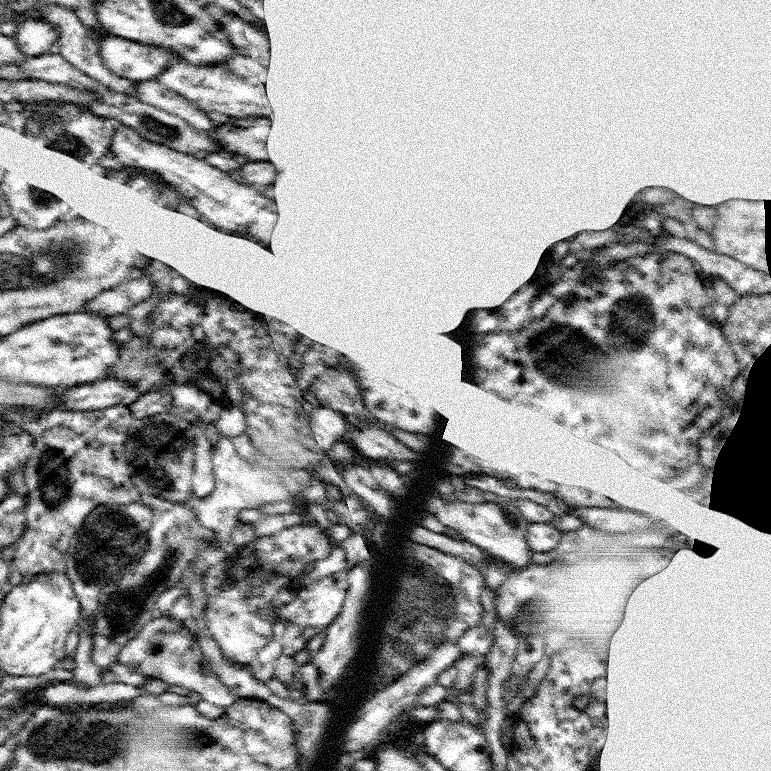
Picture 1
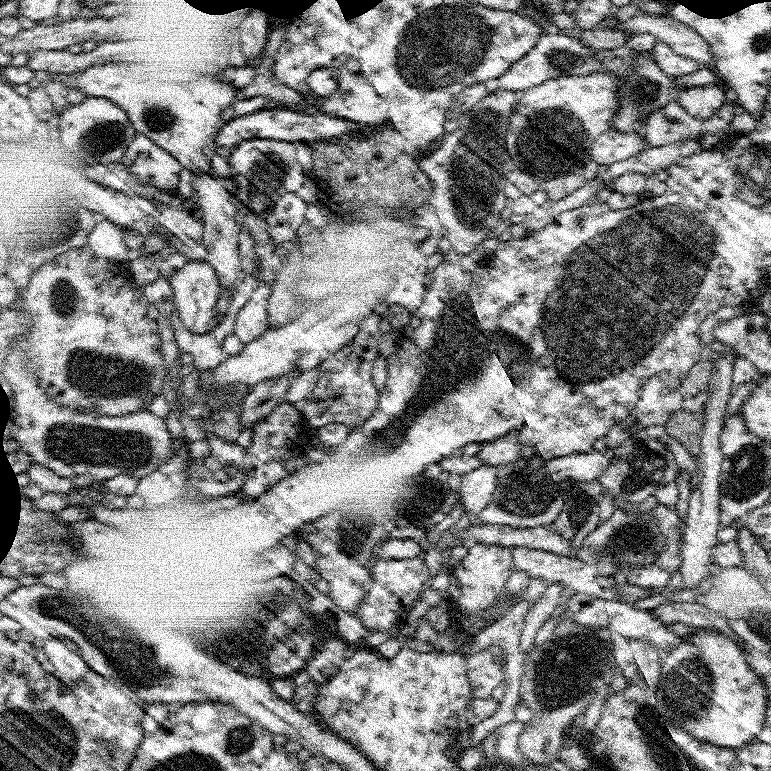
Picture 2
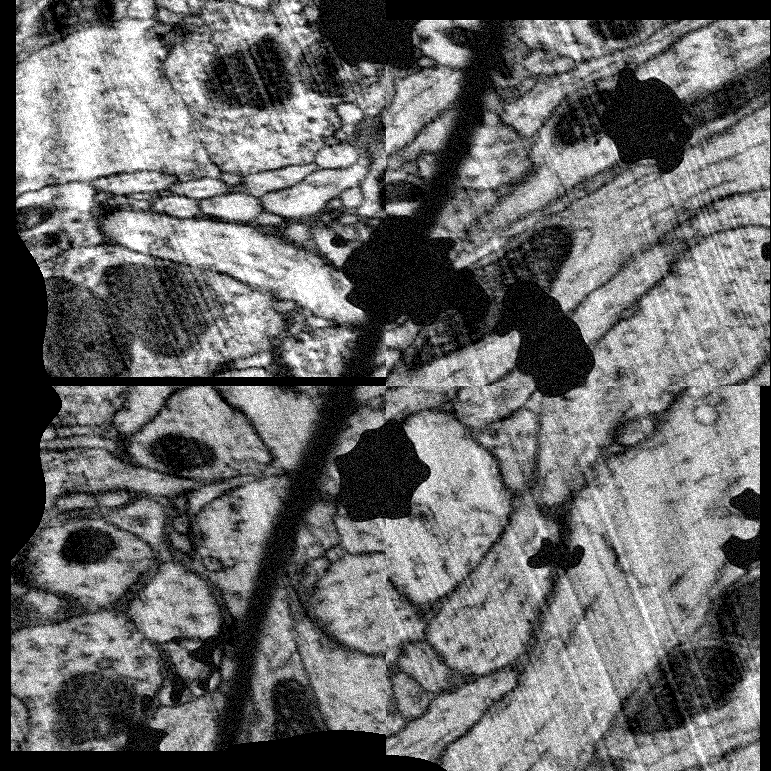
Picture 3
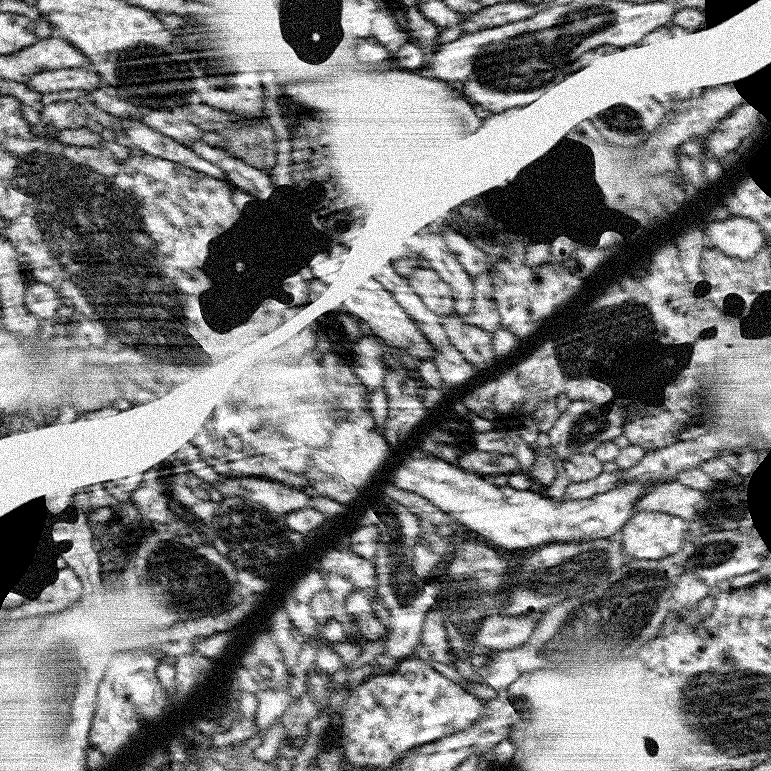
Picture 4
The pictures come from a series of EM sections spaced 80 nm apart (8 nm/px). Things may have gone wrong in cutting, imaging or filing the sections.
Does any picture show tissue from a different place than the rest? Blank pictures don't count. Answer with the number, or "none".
3

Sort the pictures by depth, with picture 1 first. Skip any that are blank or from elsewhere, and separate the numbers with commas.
1, 4, 2

